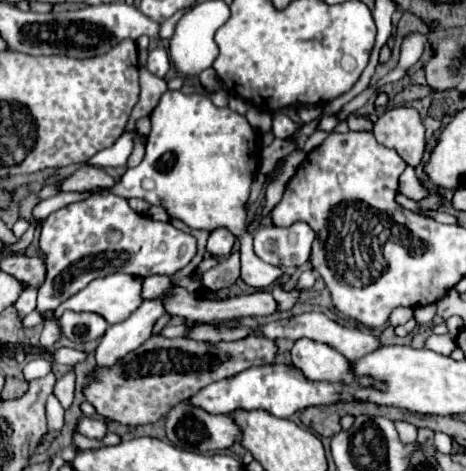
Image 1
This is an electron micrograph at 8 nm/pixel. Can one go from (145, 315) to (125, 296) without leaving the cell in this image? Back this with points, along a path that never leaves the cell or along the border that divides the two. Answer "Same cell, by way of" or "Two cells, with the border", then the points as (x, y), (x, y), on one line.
Two cells, with the border (109, 325), (119, 324), (120, 322), (126, 320), (126, 318), (128, 318), (130, 314), (133, 314), (142, 305), (143, 300)

